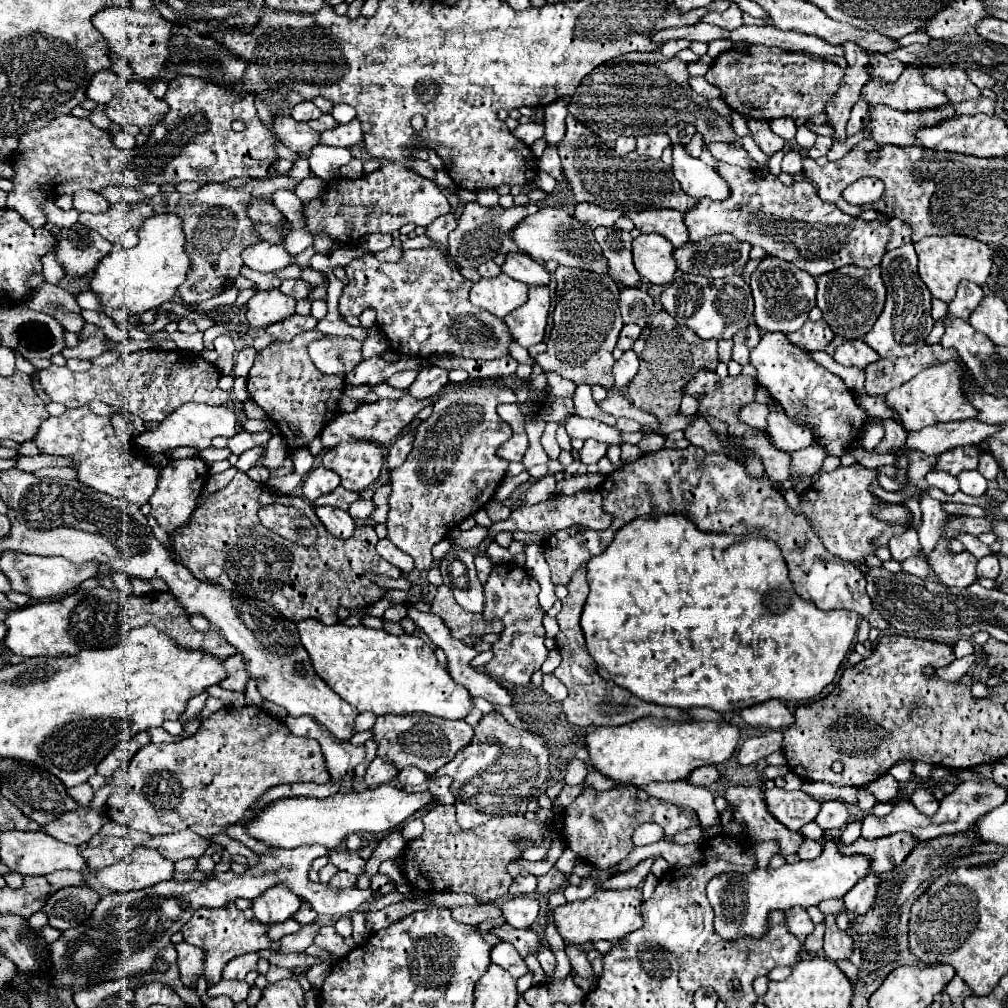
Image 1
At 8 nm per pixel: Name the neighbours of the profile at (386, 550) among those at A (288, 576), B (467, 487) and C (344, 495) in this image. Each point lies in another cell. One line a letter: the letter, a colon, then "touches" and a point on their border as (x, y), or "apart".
A: touches (387, 560)
B: touches (402, 550)
C: apart

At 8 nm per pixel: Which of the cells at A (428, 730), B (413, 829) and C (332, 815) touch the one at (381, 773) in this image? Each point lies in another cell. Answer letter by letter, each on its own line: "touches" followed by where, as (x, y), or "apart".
A: touches (390, 761)
B: apart
C: touches (377, 785)

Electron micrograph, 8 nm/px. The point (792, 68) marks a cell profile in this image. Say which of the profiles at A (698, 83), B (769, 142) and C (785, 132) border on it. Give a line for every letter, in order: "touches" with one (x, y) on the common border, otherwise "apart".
A: touches (714, 85)
B: touches (759, 118)
C: touches (785, 117)

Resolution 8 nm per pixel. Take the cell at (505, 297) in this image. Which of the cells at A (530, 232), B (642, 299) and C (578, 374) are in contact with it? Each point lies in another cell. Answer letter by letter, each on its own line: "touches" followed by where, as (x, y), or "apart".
A: apart
B: apart
C: apart

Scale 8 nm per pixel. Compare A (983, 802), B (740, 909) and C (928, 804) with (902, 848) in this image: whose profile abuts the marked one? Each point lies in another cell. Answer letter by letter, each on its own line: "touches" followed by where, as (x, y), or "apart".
A: touches (891, 834)
B: touches (853, 854)
C: apart

